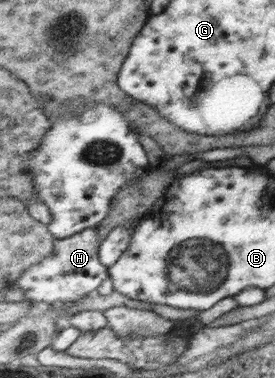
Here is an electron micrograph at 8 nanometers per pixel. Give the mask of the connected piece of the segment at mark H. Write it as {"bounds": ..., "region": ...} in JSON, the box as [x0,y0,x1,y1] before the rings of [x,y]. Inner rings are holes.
{"bounds":[18,228,110,303],"region":[[[89,228],[65,239],[56,239],[56,252],[39,264],[25,270],[18,281],[24,295],[34,303],[78,302],[82,297],[95,292],[99,285],[110,277],[110,268],[100,260],[99,229]]]}

